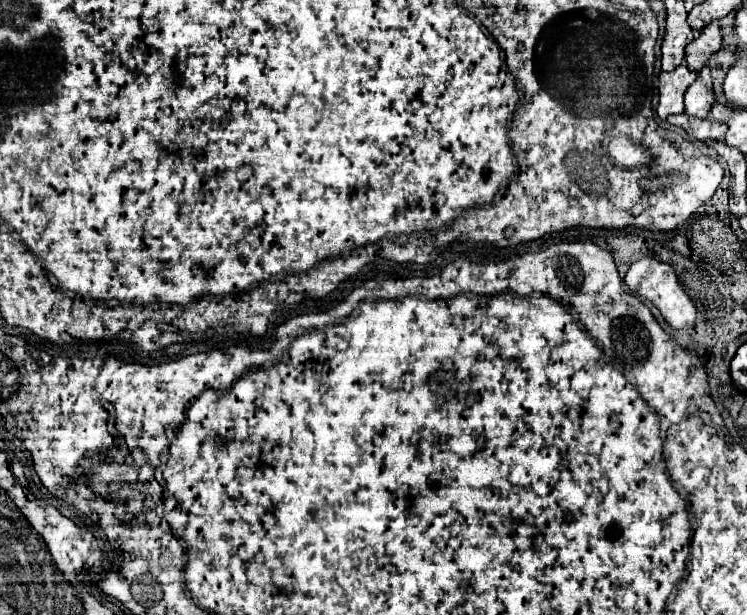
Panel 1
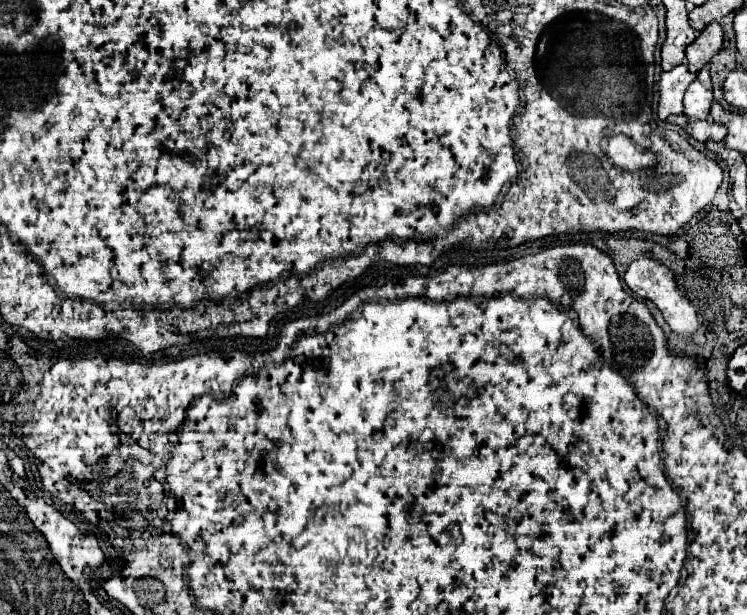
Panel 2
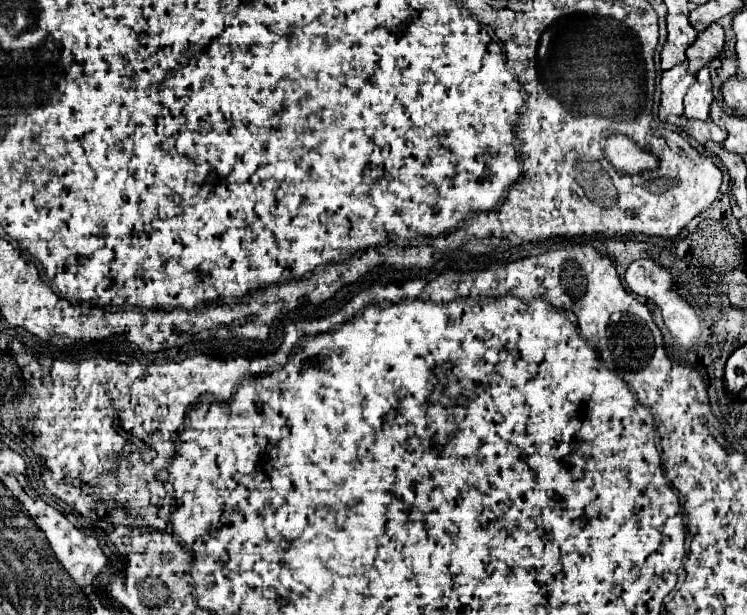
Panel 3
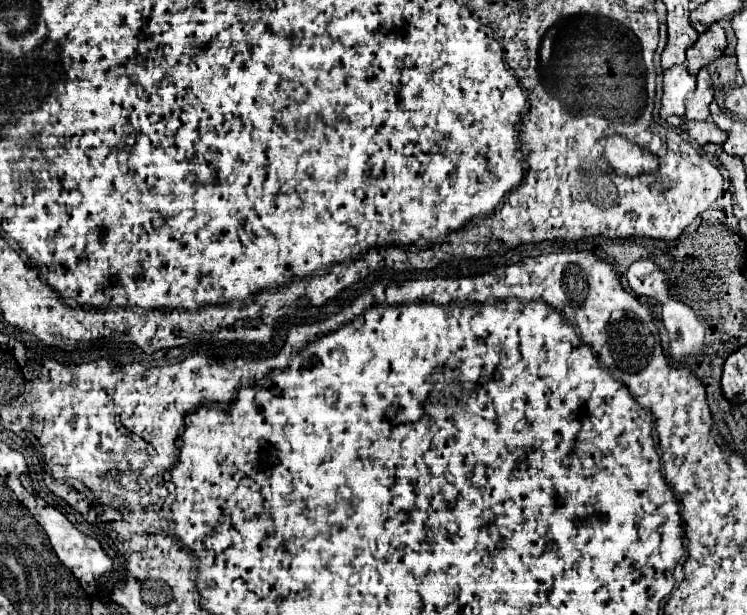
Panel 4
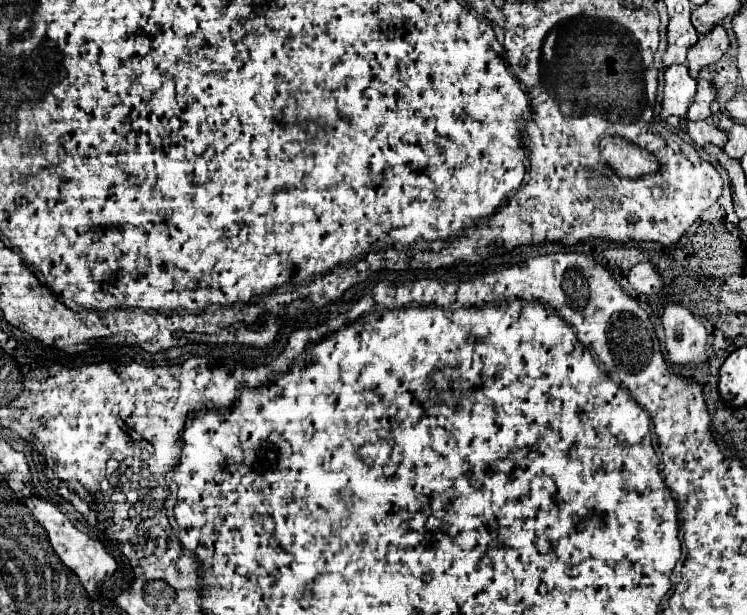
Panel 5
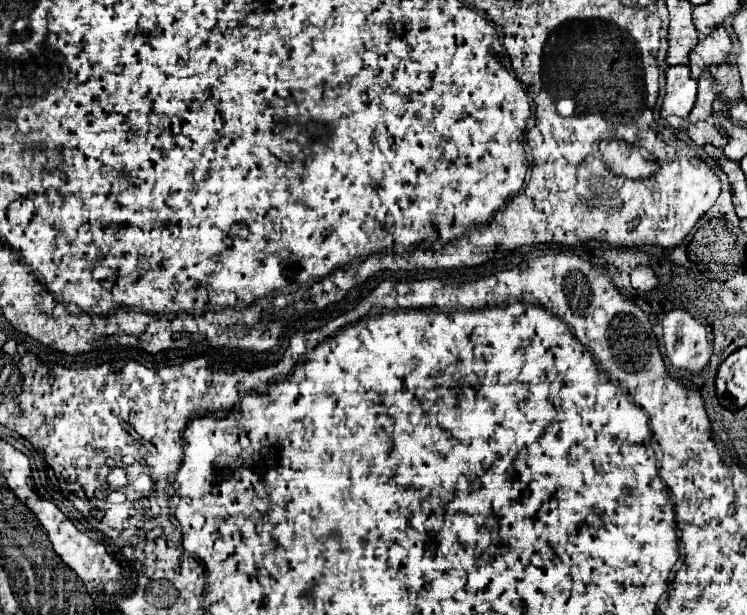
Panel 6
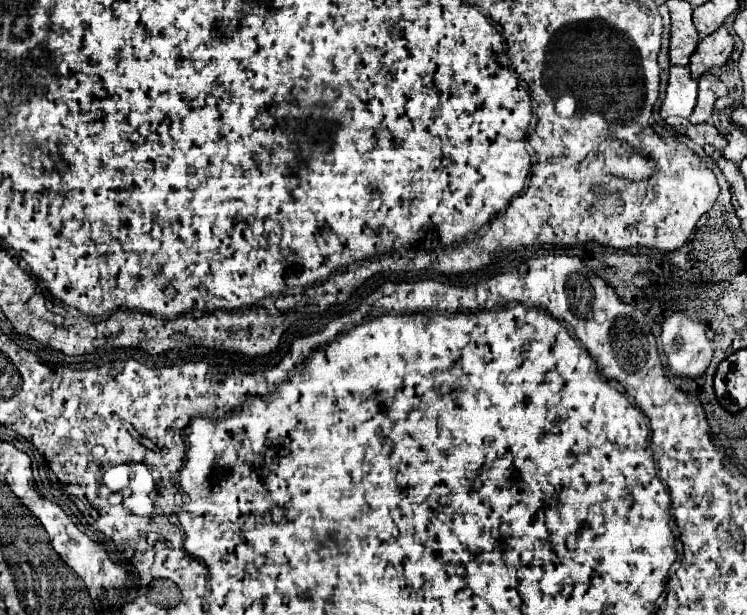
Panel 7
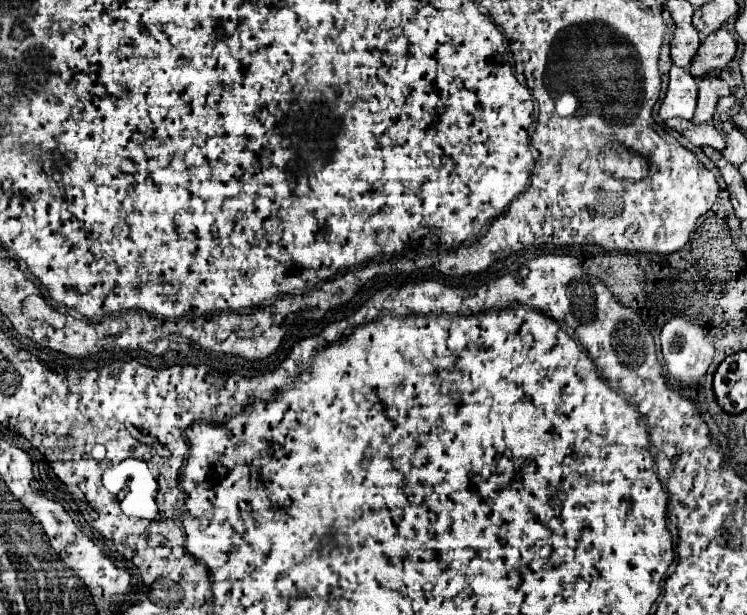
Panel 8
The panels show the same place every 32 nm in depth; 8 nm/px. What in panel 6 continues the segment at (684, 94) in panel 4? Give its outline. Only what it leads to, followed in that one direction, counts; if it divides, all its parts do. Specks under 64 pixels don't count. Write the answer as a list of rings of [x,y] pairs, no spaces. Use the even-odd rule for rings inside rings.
[[[670,66],[666,72],[666,96],[662,102],[660,116],[682,116],[694,108],[696,102],[696,80],[690,76],[688,66]]]

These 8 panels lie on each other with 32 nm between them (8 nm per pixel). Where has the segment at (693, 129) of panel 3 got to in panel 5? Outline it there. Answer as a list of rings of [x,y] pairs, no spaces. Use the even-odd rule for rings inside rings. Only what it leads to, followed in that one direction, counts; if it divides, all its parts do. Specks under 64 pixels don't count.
[[[668,116],[666,122],[674,128],[680,128],[680,130],[686,130],[688,136],[698,144],[698,146],[704,146],[704,144],[716,144],[716,146],[724,146],[726,144],[726,136],[724,132],[720,132],[714,122],[690,122],[686,118],[676,118],[676,116]]]

